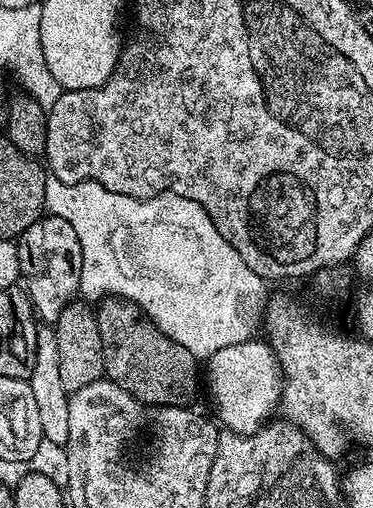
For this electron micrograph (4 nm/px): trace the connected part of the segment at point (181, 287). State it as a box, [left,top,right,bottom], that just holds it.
[46,177,256,361]

